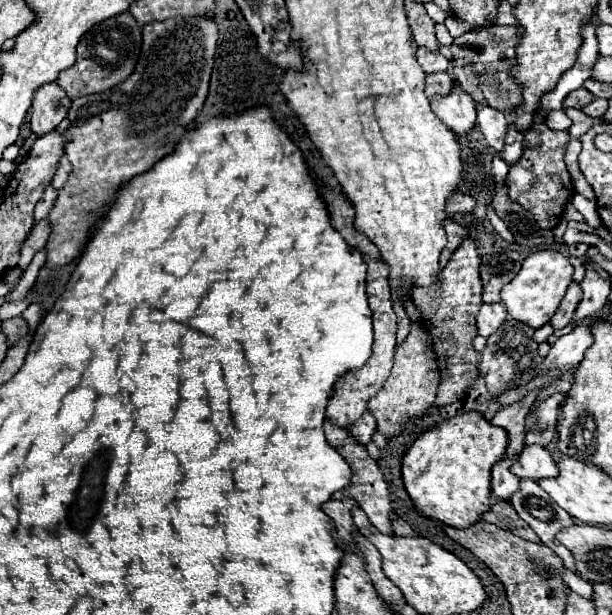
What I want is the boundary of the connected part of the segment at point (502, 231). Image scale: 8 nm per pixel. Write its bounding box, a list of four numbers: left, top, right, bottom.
[488,207,514,243]

